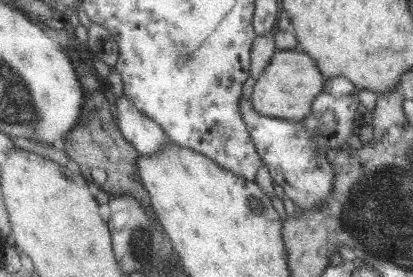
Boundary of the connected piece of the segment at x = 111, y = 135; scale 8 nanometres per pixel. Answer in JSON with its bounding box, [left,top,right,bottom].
[62,75,157,223]

